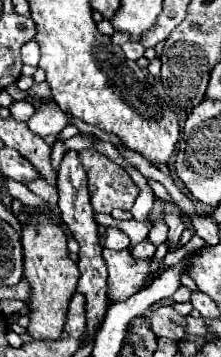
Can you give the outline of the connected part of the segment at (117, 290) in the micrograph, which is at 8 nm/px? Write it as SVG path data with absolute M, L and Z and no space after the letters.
M104 247L104 261L108 265L108 299L118 303L128 299L130 295L134 295L136 291L140 291L142 287L146 287L146 275L150 273L150 265L148 261L134 261L128 249L122 251L112 251Z

